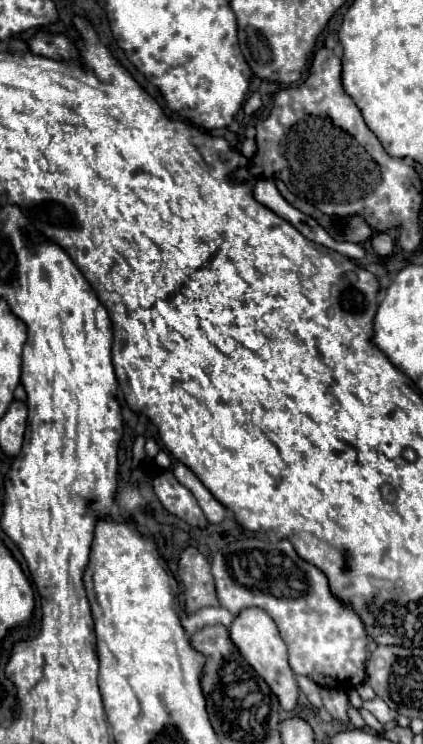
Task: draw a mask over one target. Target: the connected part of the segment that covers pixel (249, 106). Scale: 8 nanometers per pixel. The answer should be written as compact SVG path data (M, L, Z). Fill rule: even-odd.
M253 92L244 103L246 115L253 115L262 106L262 97L259 92Z

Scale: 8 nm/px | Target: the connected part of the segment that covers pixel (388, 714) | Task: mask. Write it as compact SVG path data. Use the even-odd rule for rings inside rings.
M376 697L374 701L364 701L362 707L368 709L380 723L390 723L390 721L394 721L398 717L396 711L392 711L380 697Z

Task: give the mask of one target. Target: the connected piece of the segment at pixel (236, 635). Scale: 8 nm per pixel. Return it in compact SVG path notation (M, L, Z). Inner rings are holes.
M250 607L244 609L232 623L230 627L230 637L234 641L234 645L240 649L242 657L252 665L252 669L268 683L268 687L274 691L274 695L278 697L280 705L284 711L294 711L296 703L298 703L298 685L294 679L294 673L290 671L288 665L288 651L286 645L276 629L276 623L270 619L270 615L266 615L262 609Z

